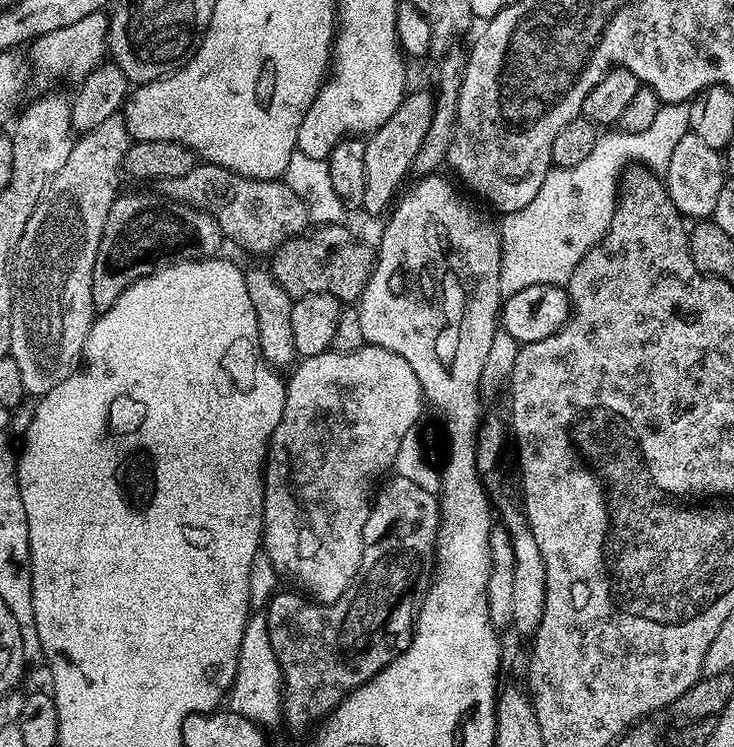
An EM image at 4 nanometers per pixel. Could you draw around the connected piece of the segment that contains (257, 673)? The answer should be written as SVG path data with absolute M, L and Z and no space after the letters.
M264 614L249 615L248 625L242 634L238 670L234 674L230 693L231 711L242 714L242 718L253 720L266 730L271 730L276 723L278 725L281 723L283 706L284 674L280 669L278 658L274 654L274 646L270 644L268 617Z

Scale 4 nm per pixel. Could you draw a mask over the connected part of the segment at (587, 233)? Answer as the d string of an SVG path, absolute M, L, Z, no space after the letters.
M661 103L654 122L642 134L608 130L600 134L597 144L576 166L553 166L542 182L542 190L534 194L534 202L514 210L499 221L500 294L507 298L526 286L535 284L567 285L574 266L600 243L612 221L618 199L622 173L635 162L653 173L663 173L670 166L670 154L690 131L690 110L687 103Z

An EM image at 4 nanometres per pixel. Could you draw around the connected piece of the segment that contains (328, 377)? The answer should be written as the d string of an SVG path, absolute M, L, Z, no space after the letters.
M365 344L363 348L353 352L329 350L317 356L303 357L291 369L290 375L292 377L287 377L286 380L286 406L282 410L282 422L278 422L278 426L272 431L272 439L269 440L266 449L262 548L268 552L270 561L280 574L289 572L298 583L308 587L309 597L315 598L322 604L333 604L348 589L362 562L362 530L366 530L366 518L372 509L378 481L395 465L398 450L405 438L415 429L412 427L420 416L420 407L425 407L426 401L423 392L420 391L420 383L414 370L410 370L410 362L406 362L406 358L390 350L379 348L377 344Z

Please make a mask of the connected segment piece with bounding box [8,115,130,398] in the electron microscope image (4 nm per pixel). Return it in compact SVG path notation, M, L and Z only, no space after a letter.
M119 115L85 132L73 143L70 158L42 190L30 222L12 253L12 309L9 353L22 374L29 397L39 398L54 390L77 371L84 344L92 329L92 271L102 242L130 137Z

